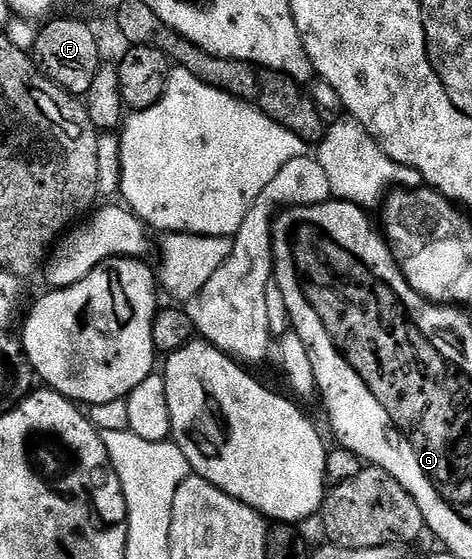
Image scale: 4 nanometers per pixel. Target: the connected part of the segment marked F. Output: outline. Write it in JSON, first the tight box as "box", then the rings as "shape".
{"box":[30,18,102,96],"shape":[[[55,18],[44,24],[49,26],[39,27],[36,42],[30,51],[32,59],[54,85],[70,95],[87,96],[90,84],[94,84],[94,76],[98,76],[102,65],[100,42],[86,23],[79,22],[76,18]]]}

